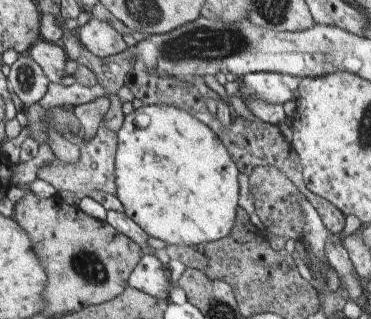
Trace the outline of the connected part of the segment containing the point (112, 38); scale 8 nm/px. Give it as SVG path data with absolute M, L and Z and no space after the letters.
M94 17L79 27L75 39L77 44L84 46L100 59L121 53L127 48L122 34L118 33L110 23Z

